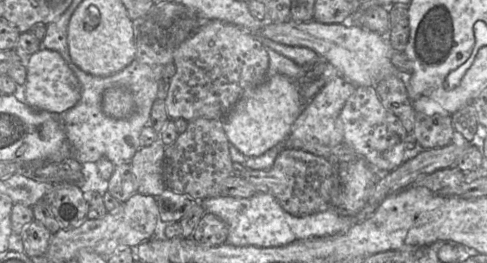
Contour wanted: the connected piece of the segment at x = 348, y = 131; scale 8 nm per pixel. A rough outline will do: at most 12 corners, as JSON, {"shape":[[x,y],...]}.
{"shape":[[360,86],[340,113],[343,142],[378,173],[404,162],[408,133]]}

